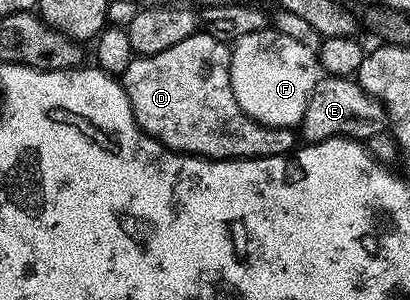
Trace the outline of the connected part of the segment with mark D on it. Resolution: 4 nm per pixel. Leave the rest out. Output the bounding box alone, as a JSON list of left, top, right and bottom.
[122,31,298,161]

